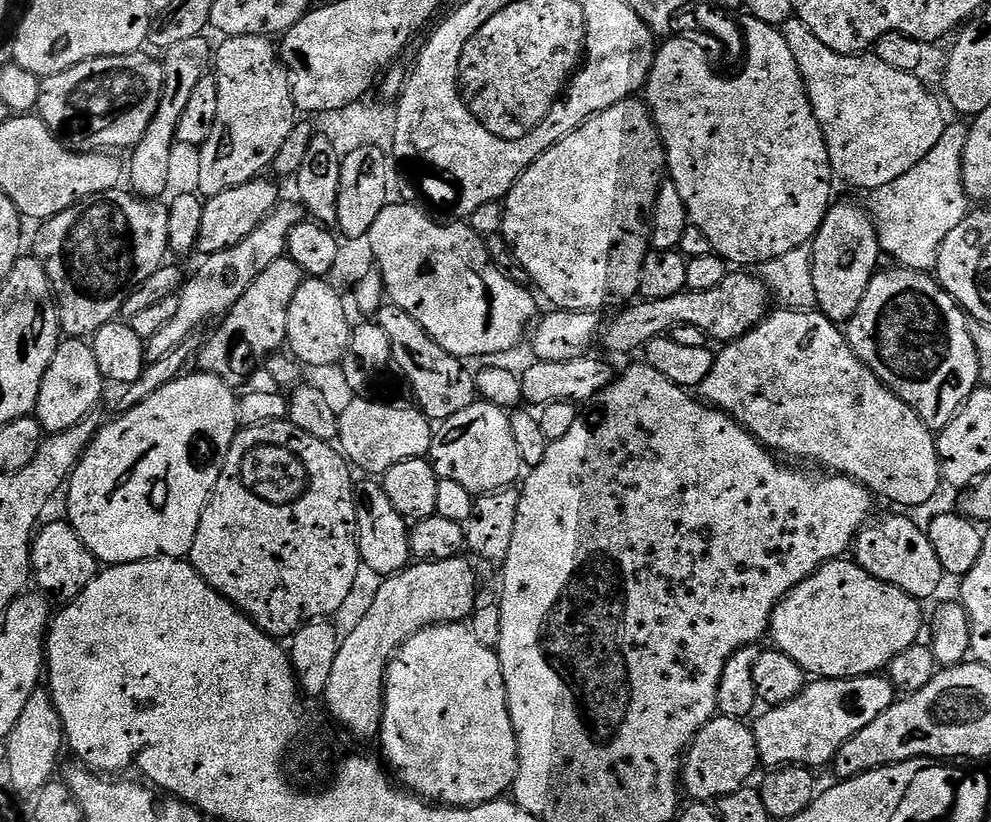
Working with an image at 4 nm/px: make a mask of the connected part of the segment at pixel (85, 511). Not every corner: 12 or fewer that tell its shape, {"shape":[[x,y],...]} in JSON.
{"shape":[[199,370],[119,413],[66,481],[101,565],[184,558],[238,431]]}

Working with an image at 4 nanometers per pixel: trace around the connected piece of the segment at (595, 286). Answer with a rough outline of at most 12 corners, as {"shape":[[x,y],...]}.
{"shape":[[601,107],[521,174],[502,235],[553,309],[639,293],[664,144]]}

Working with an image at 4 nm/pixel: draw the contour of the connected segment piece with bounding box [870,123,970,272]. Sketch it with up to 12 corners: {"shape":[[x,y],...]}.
{"shape":[[967,123],[871,193],[880,249],[933,271],[968,216]]}

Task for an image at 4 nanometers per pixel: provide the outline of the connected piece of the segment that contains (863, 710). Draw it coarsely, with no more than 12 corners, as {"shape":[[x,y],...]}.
{"shape":[[884,674],[813,679],[759,713],[760,764],[820,770],[897,699]]}

